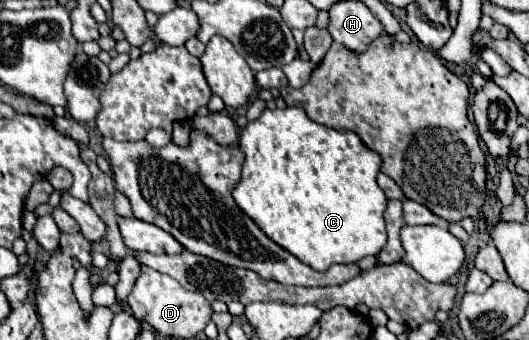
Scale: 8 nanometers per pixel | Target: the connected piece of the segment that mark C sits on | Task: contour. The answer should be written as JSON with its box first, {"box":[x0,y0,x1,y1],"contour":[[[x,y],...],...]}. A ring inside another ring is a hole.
{"box":[233,107,387,271],"contour":[[[285,107],[285,109],[265,109],[261,113],[259,119],[251,121],[239,135],[239,149],[243,151],[245,155],[245,161],[243,161],[243,173],[241,173],[241,181],[237,183],[237,187],[233,189],[233,199],[235,203],[241,207],[241,211],[251,217],[257,227],[271,239],[275,241],[279,247],[283,247],[285,251],[289,251],[291,255],[295,255],[301,263],[313,267],[315,271],[327,271],[333,263],[357,263],[359,259],[367,257],[367,255],[377,255],[385,243],[387,243],[387,233],[385,233],[385,221],[383,221],[383,213],[385,213],[385,207],[387,207],[387,197],[385,193],[381,191],[381,187],[377,185],[377,173],[381,171],[381,157],[367,149],[361,139],[357,137],[357,133],[353,131],[347,131],[347,133],[341,133],[341,131],[335,131],[331,127],[325,127],[321,123],[315,123],[307,117],[307,113],[301,109],[301,107]]]}

